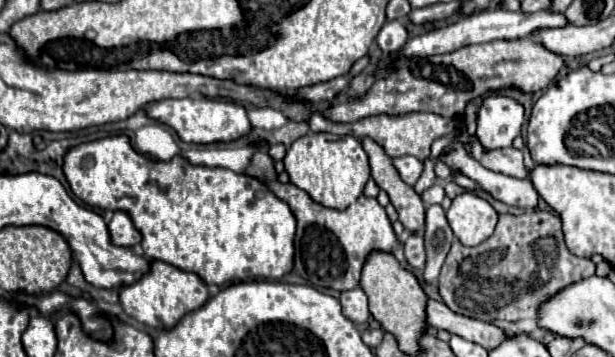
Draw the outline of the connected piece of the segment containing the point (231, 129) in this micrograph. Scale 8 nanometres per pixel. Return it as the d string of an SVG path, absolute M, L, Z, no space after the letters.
M185 97L185 99L163 99L153 103L147 109L147 115L169 125L177 131L181 141L185 143L229 143L239 137L245 137L251 133L251 123L247 117L247 111L235 103L219 101L219 99L207 99L207 97Z

